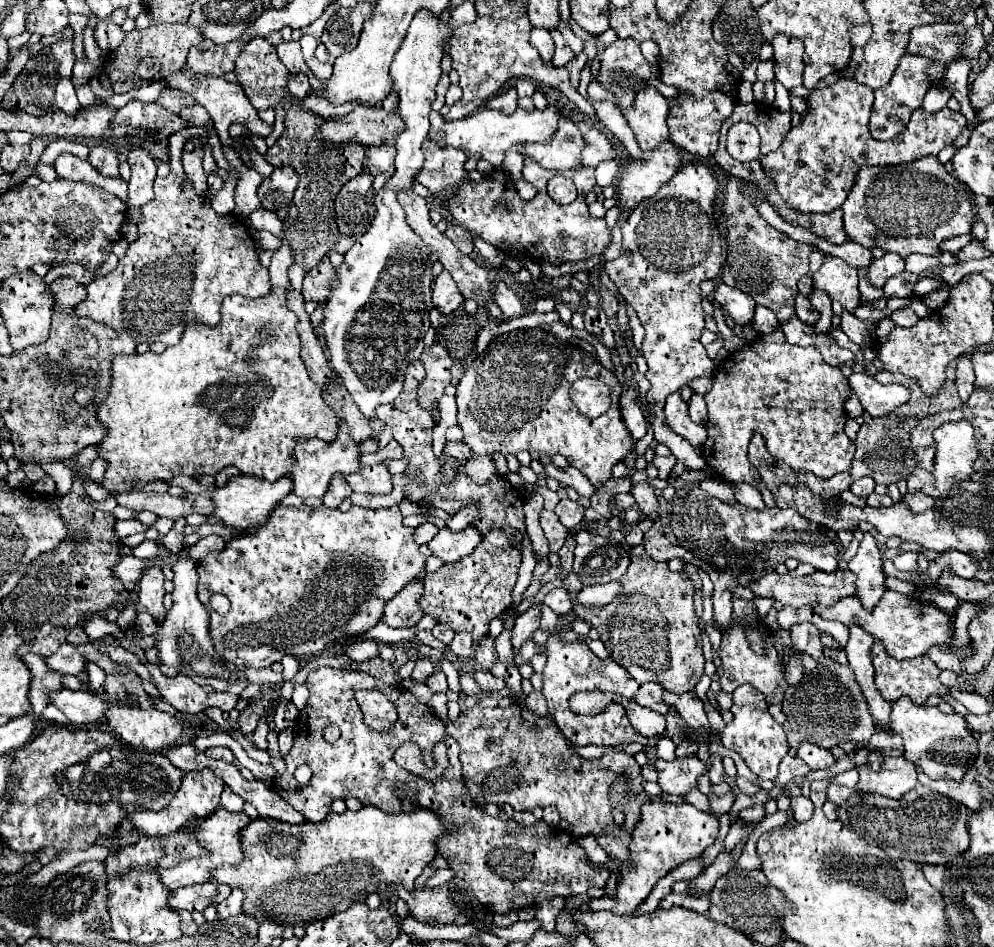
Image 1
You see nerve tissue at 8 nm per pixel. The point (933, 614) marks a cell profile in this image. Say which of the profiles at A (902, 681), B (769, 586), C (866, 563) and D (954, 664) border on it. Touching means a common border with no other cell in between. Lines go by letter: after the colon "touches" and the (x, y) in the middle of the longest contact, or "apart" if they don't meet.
A: touches (894, 657)
B: touches (834, 603)
C: touches (863, 605)
D: touches (939, 647)

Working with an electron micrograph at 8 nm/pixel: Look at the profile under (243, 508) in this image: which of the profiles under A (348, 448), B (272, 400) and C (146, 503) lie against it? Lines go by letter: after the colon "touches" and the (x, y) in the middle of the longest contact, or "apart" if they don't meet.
A: touches (290, 483)
B: touches (263, 478)
C: touches (212, 504)

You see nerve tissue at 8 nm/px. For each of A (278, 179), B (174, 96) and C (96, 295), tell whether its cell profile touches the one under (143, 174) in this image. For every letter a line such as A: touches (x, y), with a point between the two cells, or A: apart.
A: apart
B: apart
C: touches (153, 193)

